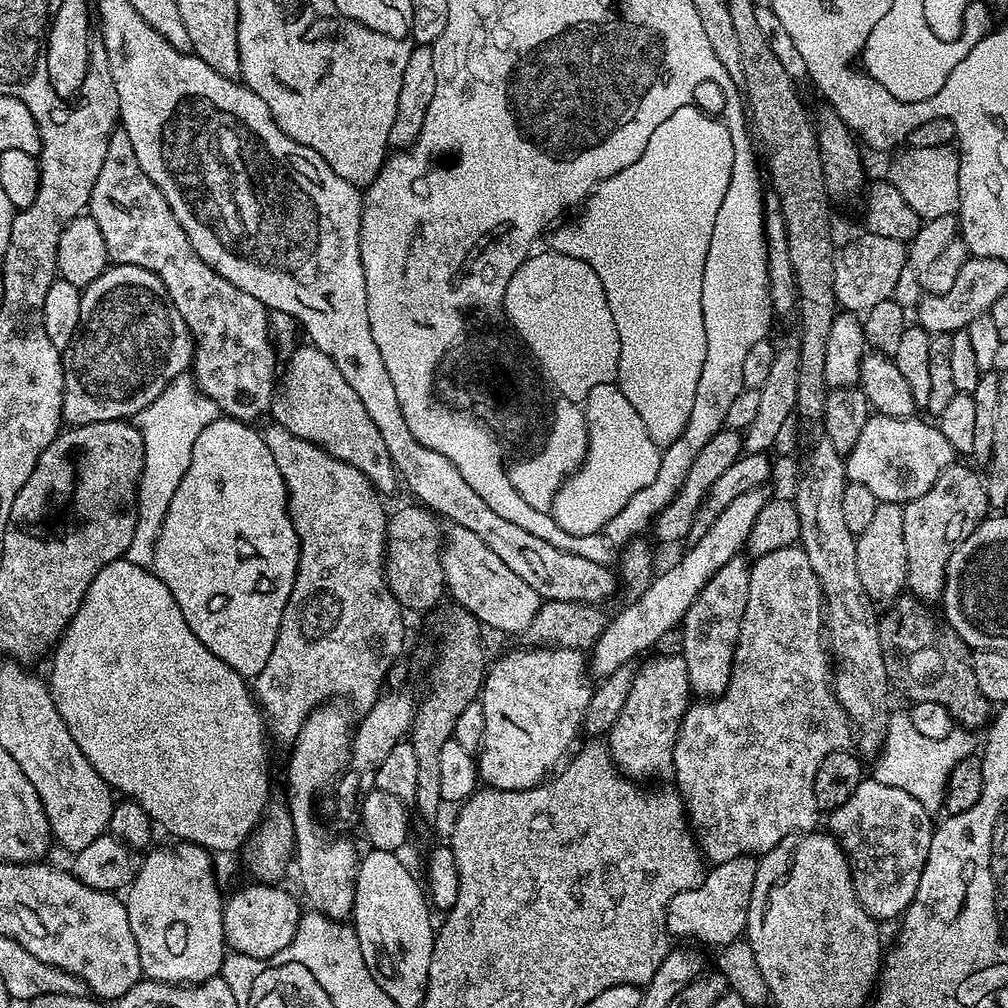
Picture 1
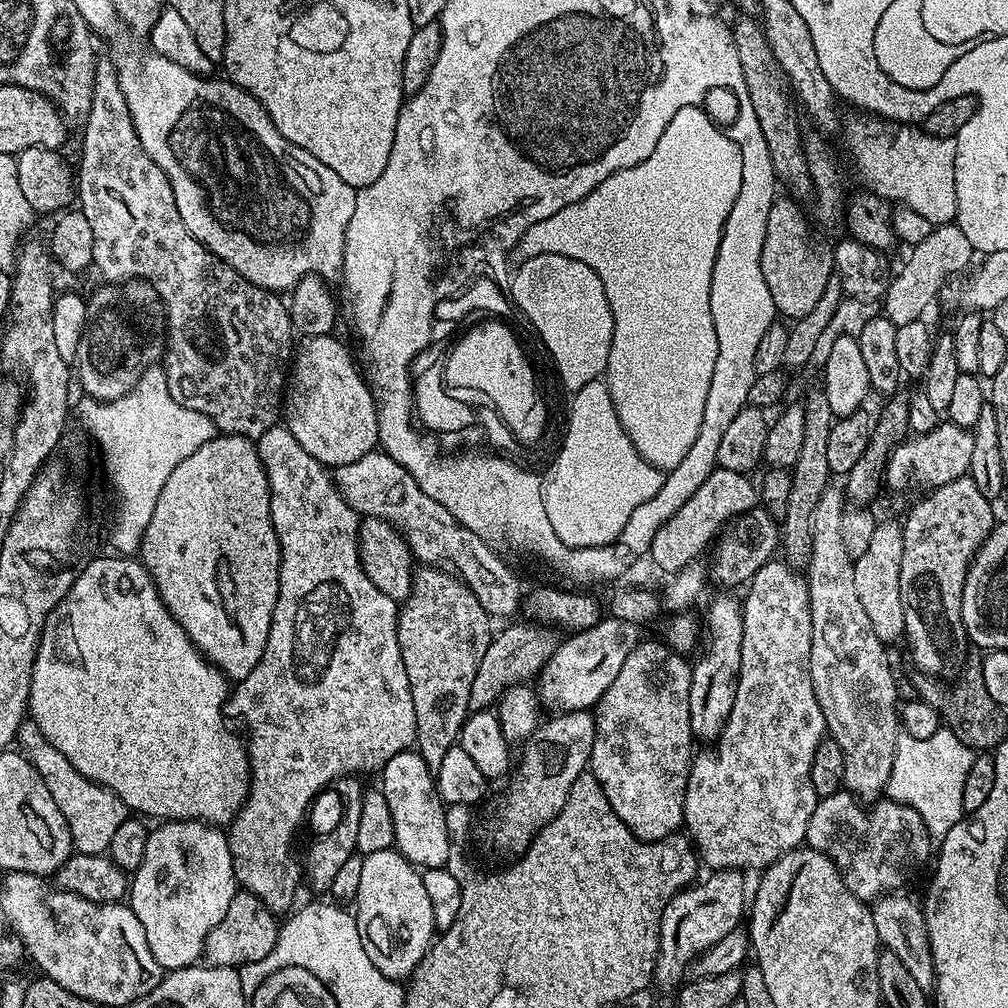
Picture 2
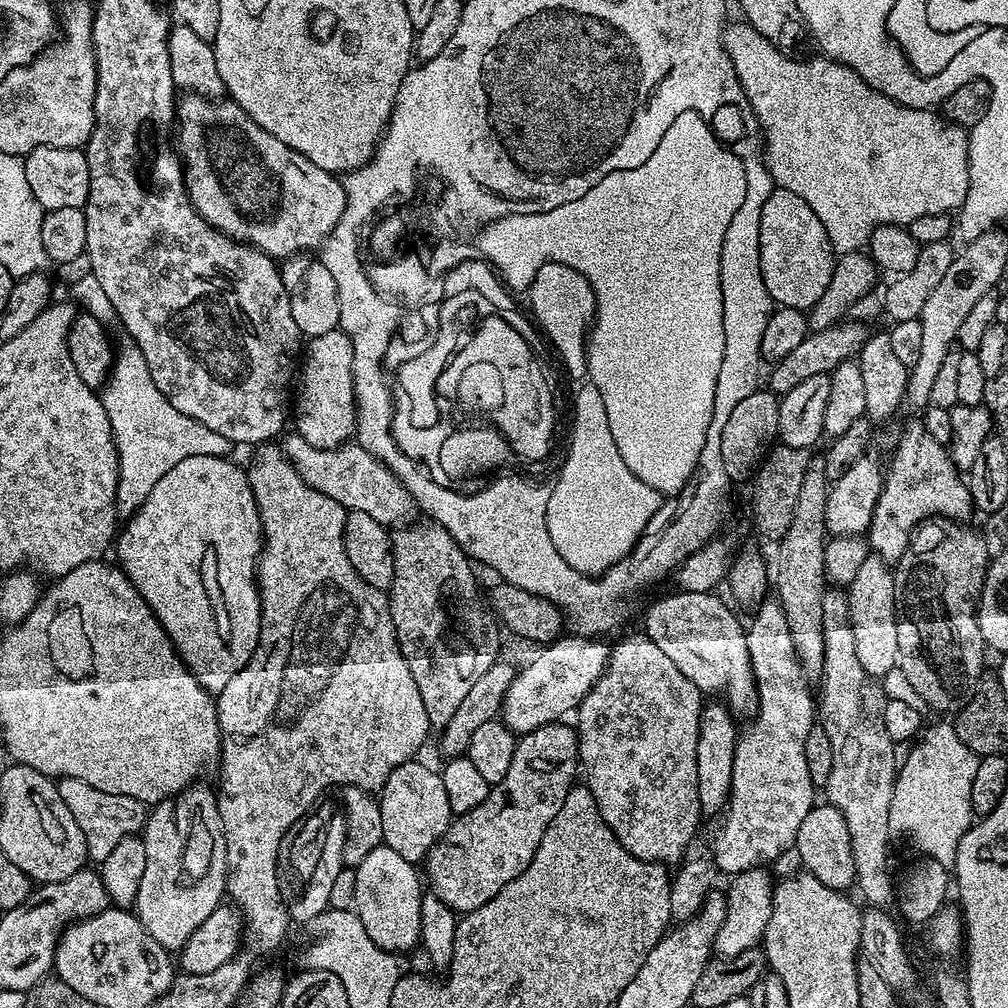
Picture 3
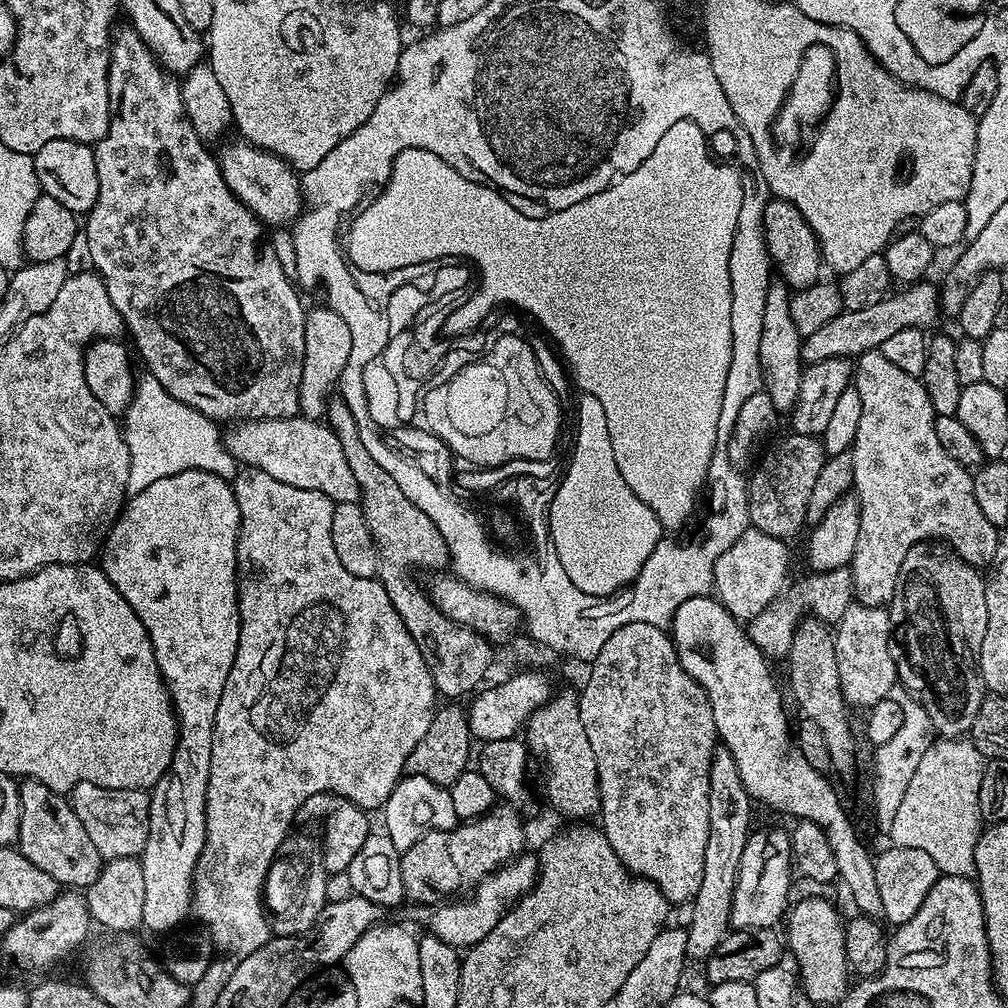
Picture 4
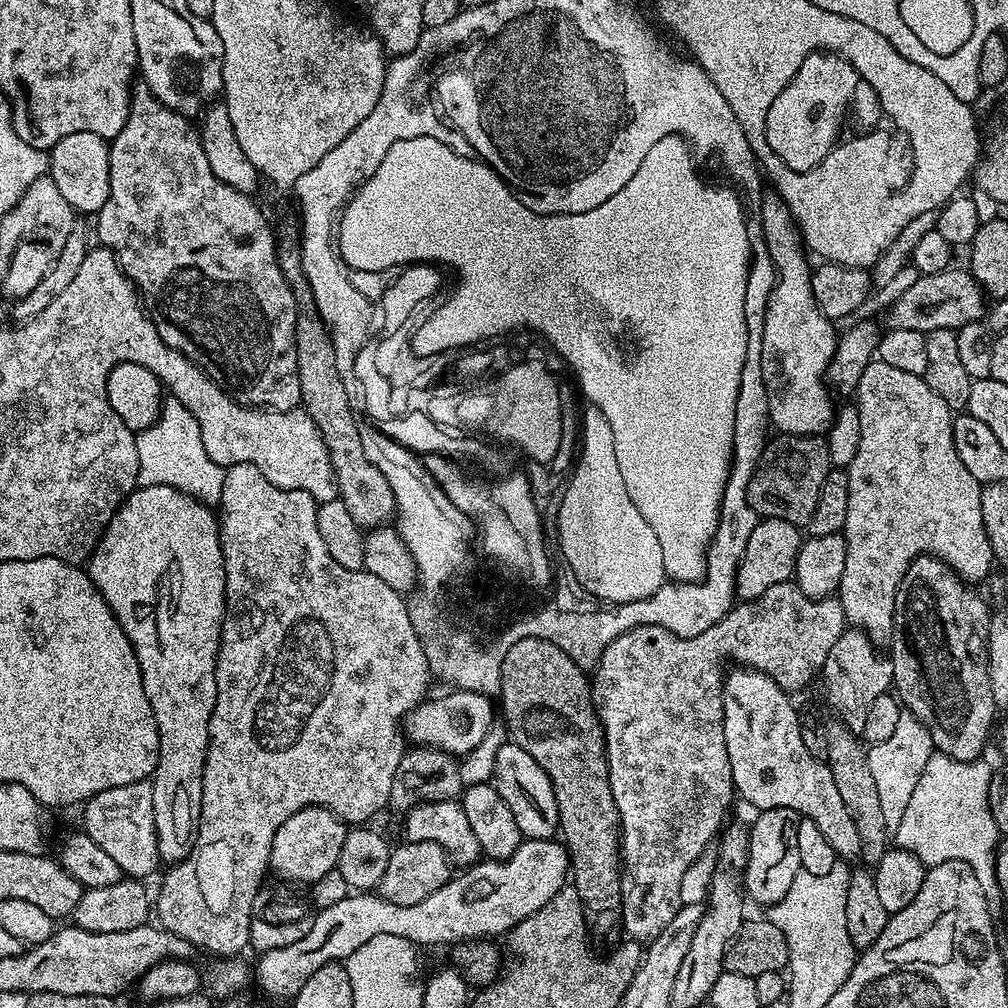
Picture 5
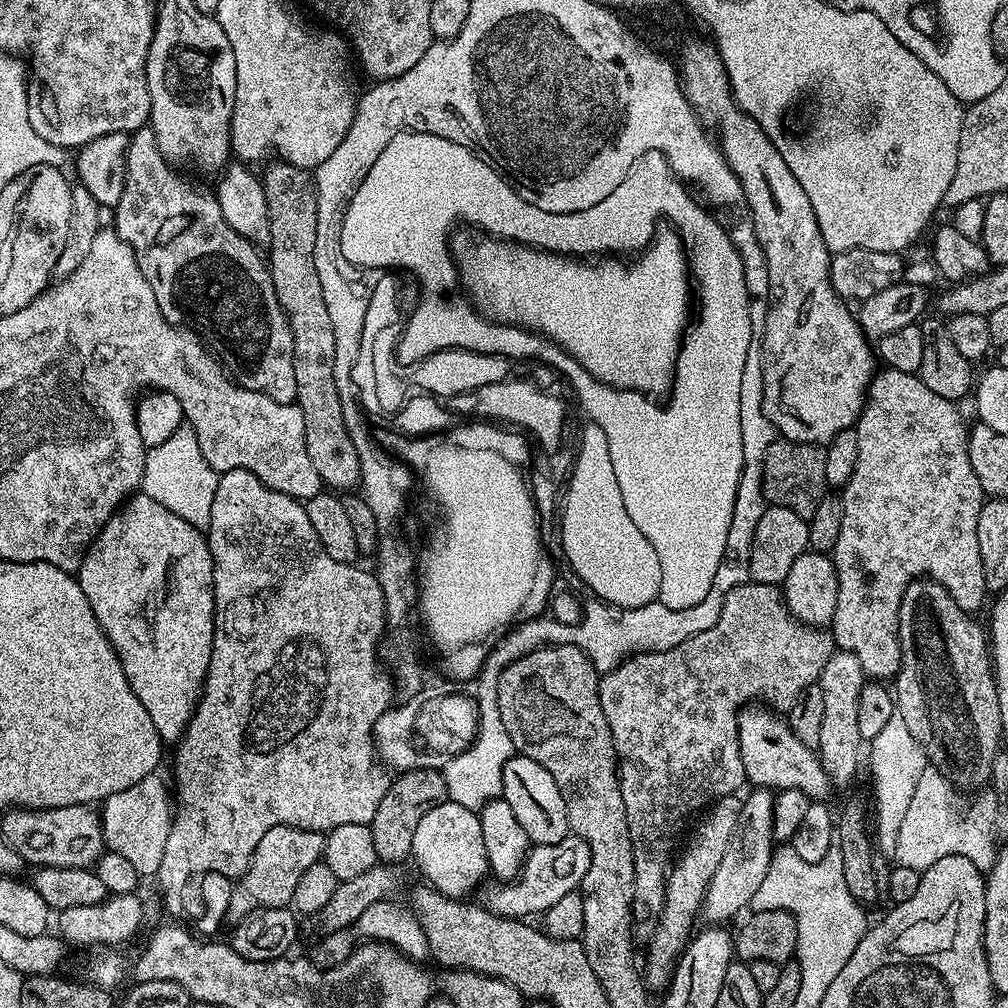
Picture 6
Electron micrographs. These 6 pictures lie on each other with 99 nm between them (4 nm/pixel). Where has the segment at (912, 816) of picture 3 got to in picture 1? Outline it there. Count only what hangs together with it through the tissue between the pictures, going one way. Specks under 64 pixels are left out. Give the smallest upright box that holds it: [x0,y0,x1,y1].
[873,709,978,813]

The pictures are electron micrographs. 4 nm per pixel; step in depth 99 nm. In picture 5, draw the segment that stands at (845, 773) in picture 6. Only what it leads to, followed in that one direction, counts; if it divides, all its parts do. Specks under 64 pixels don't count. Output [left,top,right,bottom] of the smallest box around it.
[822,630,893,734]

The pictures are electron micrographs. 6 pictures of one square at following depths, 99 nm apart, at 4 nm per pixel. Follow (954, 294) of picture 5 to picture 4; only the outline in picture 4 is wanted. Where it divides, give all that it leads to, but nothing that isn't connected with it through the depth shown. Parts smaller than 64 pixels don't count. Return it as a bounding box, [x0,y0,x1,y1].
[800,282,942,365]

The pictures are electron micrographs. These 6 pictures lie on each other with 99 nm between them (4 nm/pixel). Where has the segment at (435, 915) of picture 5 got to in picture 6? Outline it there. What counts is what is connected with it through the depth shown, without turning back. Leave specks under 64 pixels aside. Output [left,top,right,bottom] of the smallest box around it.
[482,834,590,919]

